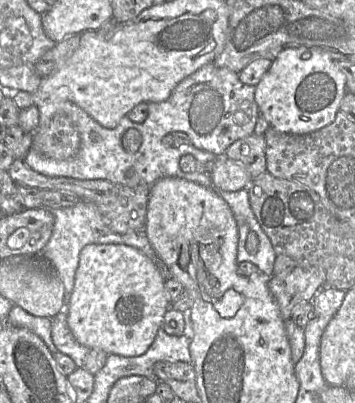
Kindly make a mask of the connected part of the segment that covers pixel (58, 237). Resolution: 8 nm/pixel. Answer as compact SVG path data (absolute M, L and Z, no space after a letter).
M79 201L71 207L52 210L54 214L54 227L51 237L42 249L41 255L56 271L64 285L65 308L69 302L74 287L75 274L79 263L81 250L88 244L125 244L138 249L149 257L153 262L158 259L165 266L166 264L156 254L147 237L145 229L119 234L106 226L97 206L91 202Z

